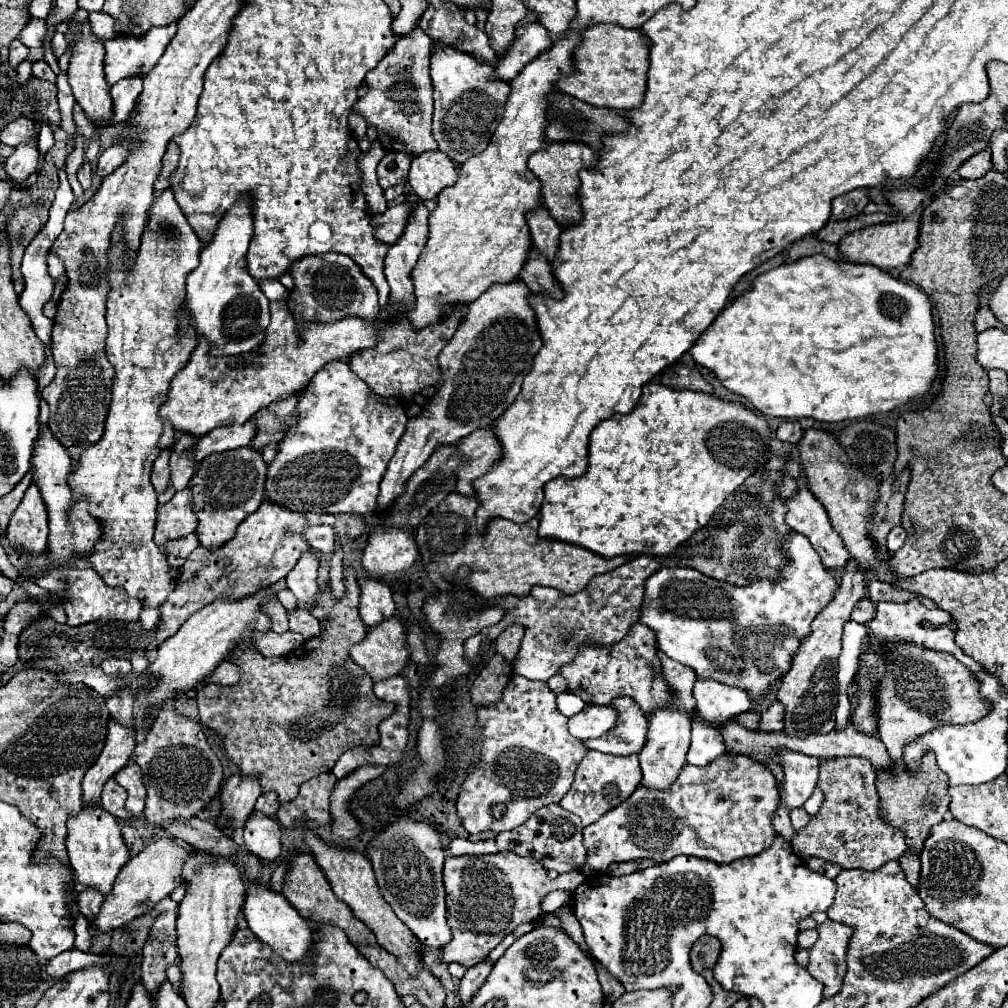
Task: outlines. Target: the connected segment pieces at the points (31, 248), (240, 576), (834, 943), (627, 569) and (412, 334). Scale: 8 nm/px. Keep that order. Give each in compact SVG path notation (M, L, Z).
M60 169L58 175L60 175L60 187L58 187L58 191L56 191L56 199L54 199L54 203L52 203L48 223L42 227L42 231L40 231L40 233L32 239L32 243L26 247L24 259L22 259L22 275L24 275L24 285L26 285L26 289L24 289L24 293L20 295L20 307L30 315L32 327L34 327L34 331L36 331L36 335L38 335L38 339L40 339L42 343L50 343L50 331L52 331L52 325L54 325L52 319L48 319L48 317L44 315L42 307L44 307L46 301L52 299L52 293L54 293L54 287L56 287L56 281L50 277L48 267L46 267L46 255L48 255L52 243L54 243L54 241L58 239L58 235L62 233L62 229L64 229L64 217L66 217L66 213L68 213L68 209L70 209L70 205L72 205L72 201L74 201L72 187L70 187L70 183L68 183L68 179L66 179L66 171Z
M262 501L258 511L246 517L246 521L238 527L238 533L228 545L216 551L202 551L198 547L186 559L180 569L180 579L176 589L166 597L160 607L160 623L156 633L156 647L164 643L178 627L196 611L206 607L208 603L226 597L230 601L240 601L268 585L278 583L286 577L286 573L296 565L296 559L310 549L310 545L302 537L302 529L306 527L306 517L302 513L292 513L284 507L276 507L274 503Z
M826 919L818 925L818 941L810 947L806 971L824 985L824 999L834 997L846 975L846 951L852 937L852 927Z
M640 555L630 563L624 563L612 573L594 577L586 589L576 595L564 595L556 589L534 587L526 597L504 597L495 599L494 604L506 607L504 619L496 625L483 629L480 633L466 639L464 651L474 663L482 661L481 641L488 638L491 642L510 625L524 627L522 647L518 661L514 663L514 673L526 679L548 681L552 675L560 673L564 663L570 663L576 657L576 651L584 641L594 641L598 645L610 645L620 641L632 623L640 619L640 603L644 597L646 579L660 567L660 563L650 555Z
M458 305L450 315L444 317L442 323L414 331L412 325L400 315L394 323L384 327L380 331L378 347L362 351L358 355L352 355L350 369L376 393L382 397L396 397L410 401L420 389L438 385L440 383L440 371L438 371L438 353L444 349L444 345L452 339L456 333L462 317L466 313L464 305Z

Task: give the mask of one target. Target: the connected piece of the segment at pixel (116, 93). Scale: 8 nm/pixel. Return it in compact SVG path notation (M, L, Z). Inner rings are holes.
M128 77L124 81L118 81L112 85L112 117L110 125L118 125L128 119L128 115L134 109L134 103L142 91L142 79L140 77Z

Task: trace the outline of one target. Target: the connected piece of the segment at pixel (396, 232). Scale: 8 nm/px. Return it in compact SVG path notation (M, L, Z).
M398 203L398 205L390 205L384 213L372 217L372 227L374 227L374 237L380 243L392 245L396 243L396 239L402 235L404 231L404 223L410 215L410 205L408 203Z

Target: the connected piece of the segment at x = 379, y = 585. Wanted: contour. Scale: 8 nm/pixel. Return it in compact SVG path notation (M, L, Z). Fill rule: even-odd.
M362 575L358 583L360 583L360 617L366 623L366 627L374 627L376 623L394 615L394 601L386 583L370 575Z

